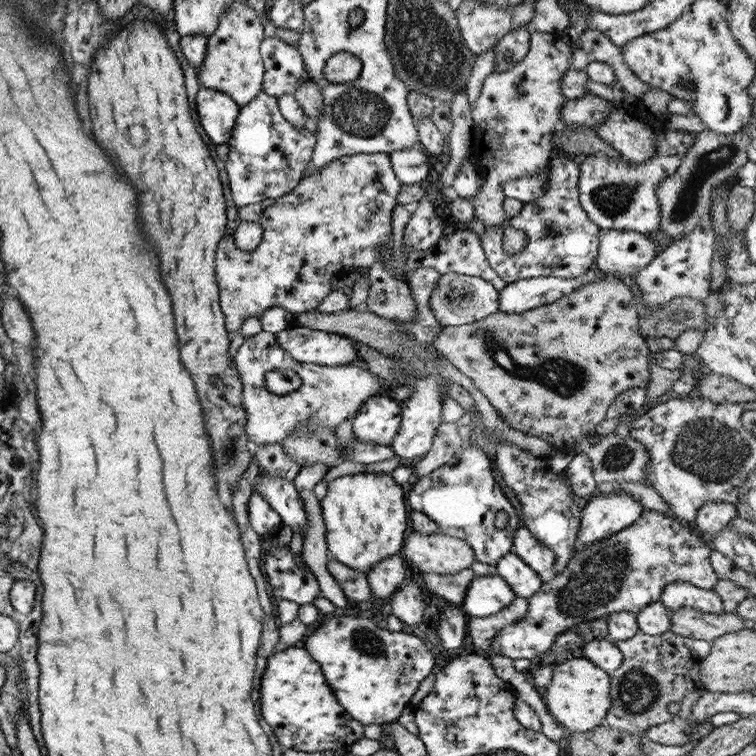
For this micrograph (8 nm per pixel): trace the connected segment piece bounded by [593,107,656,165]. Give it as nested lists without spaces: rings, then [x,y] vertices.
[[[615,108],[605,122],[593,126],[595,133],[633,165],[643,165],[655,154],[655,133],[645,121],[635,118],[624,108]]]

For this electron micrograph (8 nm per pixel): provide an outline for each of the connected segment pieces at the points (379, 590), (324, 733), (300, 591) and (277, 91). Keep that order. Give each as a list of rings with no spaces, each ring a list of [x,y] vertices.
[[[399,553],[391,554],[371,566],[367,571],[367,580],[371,587],[373,600],[389,598],[390,594],[401,584],[409,570],[405,568]]]
[[[301,645],[290,647],[286,650],[272,654],[267,660],[267,670],[261,678],[261,692],[259,703],[261,716],[271,727],[277,743],[282,750],[295,749],[303,752],[321,752],[323,750],[346,749],[356,740],[363,738],[363,725],[351,719],[347,712],[337,703],[331,692],[331,687],[326,684],[319,664],[311,658]]]
[[[289,546],[269,550],[264,561],[268,585],[276,600],[289,600],[298,606],[312,604],[321,596],[317,578],[307,566],[300,568],[295,559]]]
[[[263,39],[259,54],[263,61],[263,93],[279,98],[283,93],[293,94],[301,81],[309,80],[298,50],[281,39]]]

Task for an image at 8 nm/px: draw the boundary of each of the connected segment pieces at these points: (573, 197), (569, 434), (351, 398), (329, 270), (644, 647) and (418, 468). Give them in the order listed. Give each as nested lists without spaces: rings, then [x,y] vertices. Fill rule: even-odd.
[[[555,156],[549,160],[549,164],[551,168],[547,192],[507,220],[507,225],[521,230],[528,237],[525,248],[517,254],[507,254],[501,246],[500,230],[497,226],[484,228],[484,232],[478,236],[491,270],[506,283],[546,276],[577,277],[590,268],[597,256],[601,230],[587,219],[587,213],[579,205],[577,166],[563,156]]]
[[[608,275],[573,290],[570,296],[552,304],[520,314],[498,311],[467,324],[442,327],[433,340],[433,346],[436,352],[473,381],[475,388],[483,393],[511,429],[540,437],[546,444],[561,449],[562,446],[574,446],[581,437],[593,432],[620,392],[633,386],[647,388],[649,350],[638,322],[630,288],[621,279]]]
[[[269,331],[244,337],[235,352],[234,367],[241,380],[241,400],[245,411],[245,431],[249,441],[259,443],[279,443],[293,427],[299,424],[309,425],[310,432],[316,432],[315,425],[329,427],[332,432],[343,419],[352,419],[361,407],[361,403],[369,397],[379,395],[380,384],[377,376],[372,374],[366,364],[349,364],[349,366],[321,366],[305,364],[293,360],[277,344],[275,335]],[[290,368],[301,379],[298,389],[281,395],[273,394],[263,384],[262,375],[271,370]]]
[[[375,153],[375,155],[341,156],[321,166],[318,170],[308,174],[308,176],[302,176],[302,178],[298,180],[298,184],[293,188],[292,193],[281,196],[273,202],[271,206],[262,210],[262,215],[257,221],[262,229],[262,238],[255,250],[251,252],[241,252],[239,248],[234,246],[233,236],[226,234],[226,236],[219,241],[219,244],[217,244],[217,248],[215,248],[214,276],[215,282],[218,285],[218,302],[221,312],[223,313],[223,318],[225,319],[225,329],[227,329],[227,332],[237,332],[243,320],[250,316],[257,316],[257,318],[259,318],[261,313],[271,306],[279,306],[295,315],[311,312],[317,309],[315,308],[317,304],[321,303],[326,297],[326,294],[331,292],[328,288],[329,281],[331,281],[333,277],[339,279],[339,276],[344,276],[344,274],[347,274],[350,270],[355,268],[370,268],[375,263],[375,260],[377,260],[377,254],[379,254],[381,244],[390,240],[390,235],[392,234],[391,210],[393,210],[395,206],[398,206],[396,203],[396,194],[401,189],[401,186],[399,179],[397,179],[392,172],[387,155]]]
[[[665,631],[658,636],[637,632],[633,639],[613,641],[612,643],[621,652],[623,661],[610,676],[611,703],[603,721],[607,729],[642,738],[643,732],[647,729],[657,727],[659,724],[677,717],[688,717],[697,698],[707,692],[699,681],[698,669],[700,661],[710,652],[709,642],[681,637],[673,631]],[[671,702],[679,706],[679,710],[675,714],[671,714],[667,710],[667,706]]]
[[[441,422],[436,428],[431,449],[417,463],[412,463],[412,480],[432,473],[437,467],[448,463],[453,454],[464,447],[464,440],[457,434],[458,422]]]

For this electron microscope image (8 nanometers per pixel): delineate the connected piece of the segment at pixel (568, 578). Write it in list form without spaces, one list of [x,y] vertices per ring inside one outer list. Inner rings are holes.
[[[644,509],[641,516],[627,528],[622,528],[589,545],[583,545],[583,549],[572,554],[561,572],[544,578],[539,590],[527,599],[525,618],[497,632],[492,642],[492,652],[504,656],[505,660],[533,661],[554,644],[557,636],[563,635],[565,630],[581,622],[606,618],[611,612],[631,612],[635,616],[647,604],[659,601],[663,586],[671,582],[687,582],[691,586],[713,591],[713,586],[718,580],[711,567],[711,552],[712,549],[706,539],[698,533],[689,531],[689,528],[677,523],[670,515]]]

